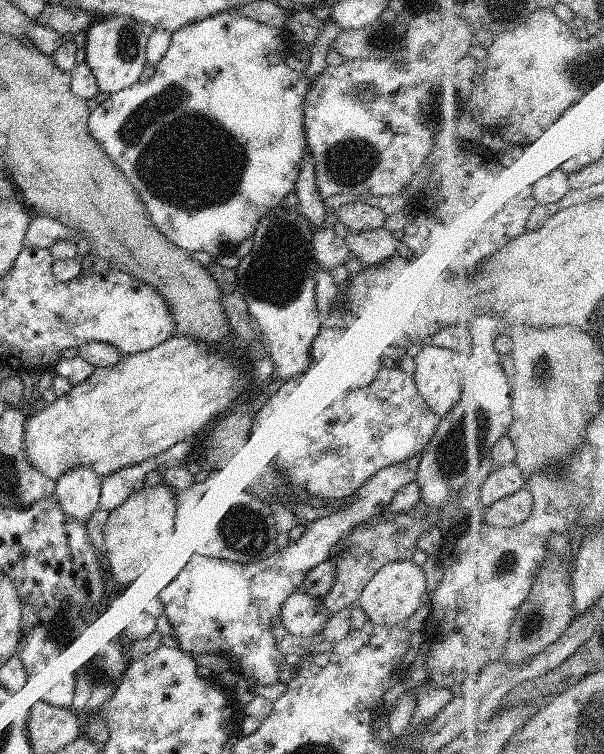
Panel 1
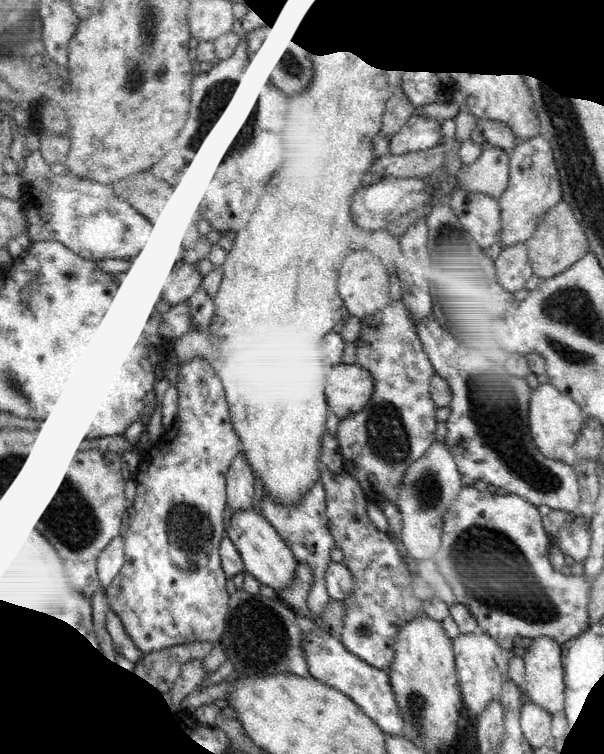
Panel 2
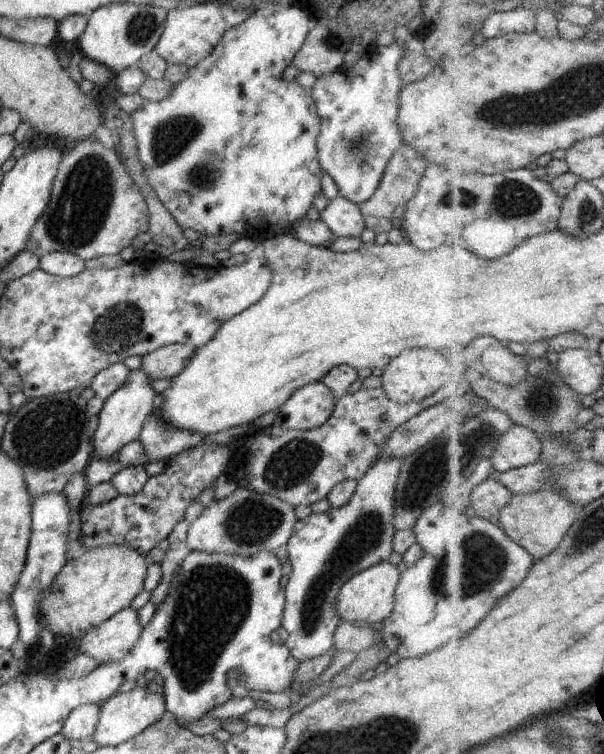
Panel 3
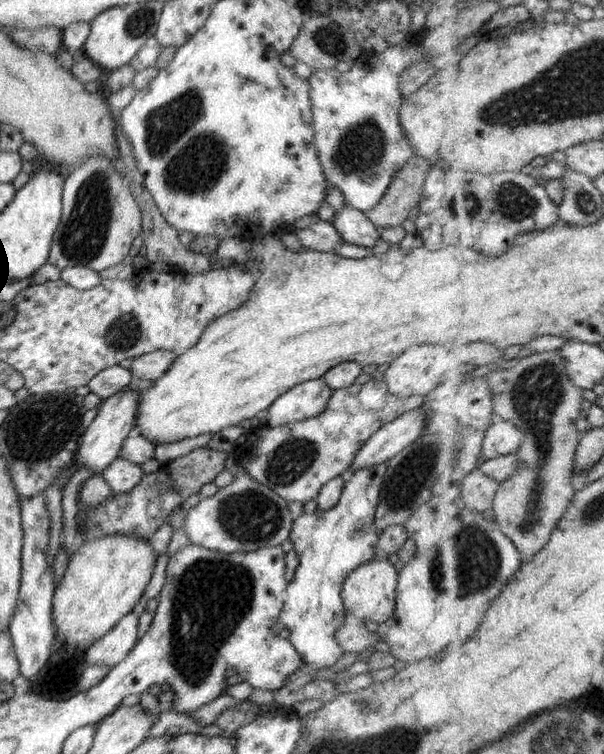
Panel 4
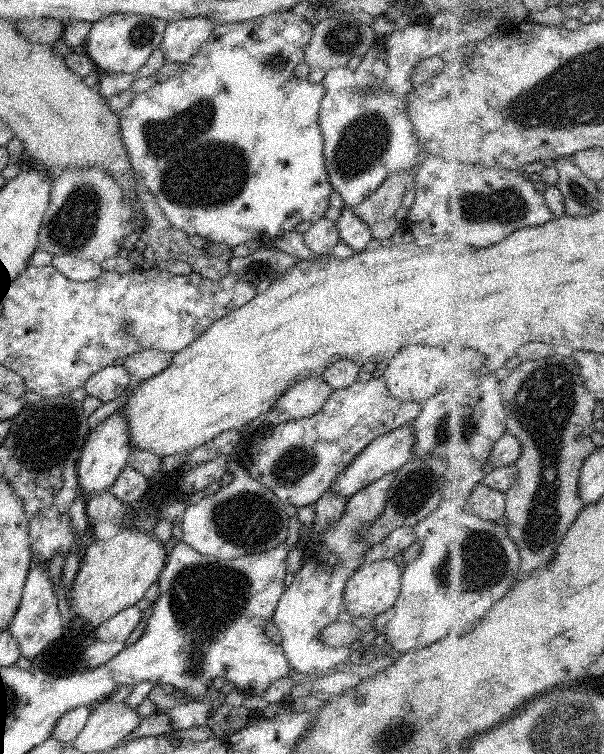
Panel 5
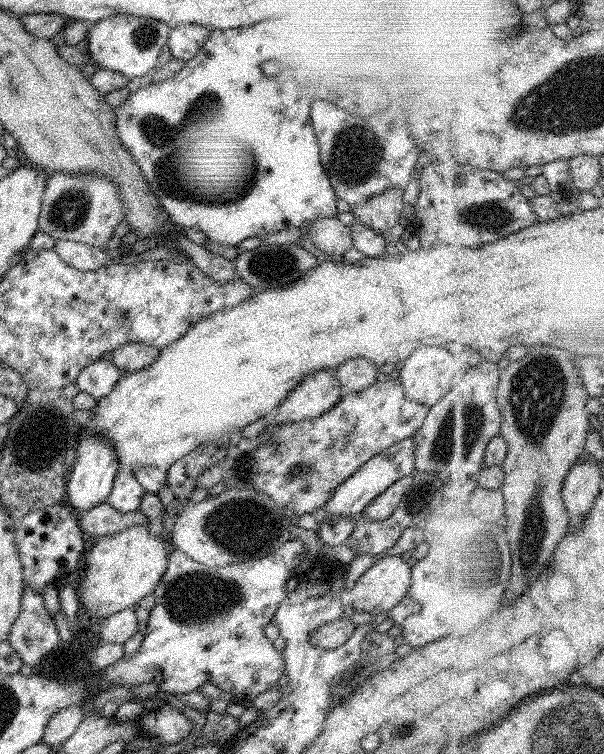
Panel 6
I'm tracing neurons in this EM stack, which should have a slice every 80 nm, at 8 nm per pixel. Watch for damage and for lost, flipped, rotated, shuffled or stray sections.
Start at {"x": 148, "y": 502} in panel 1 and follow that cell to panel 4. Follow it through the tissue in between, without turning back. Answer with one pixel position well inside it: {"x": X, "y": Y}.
{"x": 103, "y": 581}

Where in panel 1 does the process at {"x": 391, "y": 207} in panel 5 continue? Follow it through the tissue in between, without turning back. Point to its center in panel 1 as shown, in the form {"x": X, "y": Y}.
{"x": 357, "y": 216}

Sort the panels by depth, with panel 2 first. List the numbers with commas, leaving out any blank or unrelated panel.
2, 3, 4, 5, 6, 1

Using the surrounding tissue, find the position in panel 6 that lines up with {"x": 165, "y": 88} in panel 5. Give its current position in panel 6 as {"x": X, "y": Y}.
{"x": 170, "y": 86}

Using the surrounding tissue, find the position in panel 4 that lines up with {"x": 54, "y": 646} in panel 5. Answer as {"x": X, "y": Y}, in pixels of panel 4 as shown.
{"x": 55, "y": 667}

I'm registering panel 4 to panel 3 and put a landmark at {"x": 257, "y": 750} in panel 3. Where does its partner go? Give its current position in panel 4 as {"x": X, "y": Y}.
{"x": 263, "y": 745}

